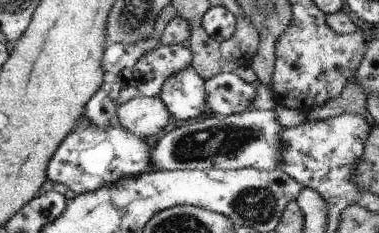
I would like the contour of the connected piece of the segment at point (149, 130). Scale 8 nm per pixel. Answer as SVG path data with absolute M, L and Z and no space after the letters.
M139 96L119 106L115 119L127 132L148 140L158 139L170 129L170 110L159 96Z

